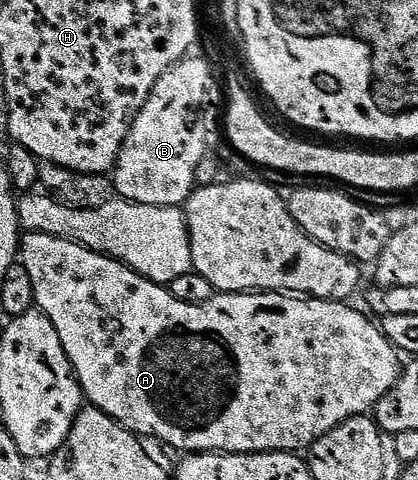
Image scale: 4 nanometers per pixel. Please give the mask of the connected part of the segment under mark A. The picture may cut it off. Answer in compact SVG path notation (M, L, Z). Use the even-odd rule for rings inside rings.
M23 232L20 237L20 263L32 279L34 304L56 327L60 343L68 355L78 376L83 398L93 408L104 411L116 423L120 423L129 433L139 438L155 437L174 449L183 449L183 454L192 453L292 453L309 450L310 444L332 431L340 423L353 417L369 414L378 400L398 382L400 364L399 350L383 335L379 322L371 319L365 312L353 309L353 304L345 301L321 301L315 297L287 295L284 293L218 293L208 303L193 305L180 303L169 288L144 279L127 265L113 261L102 253L92 251L83 245L65 241L43 233Z

